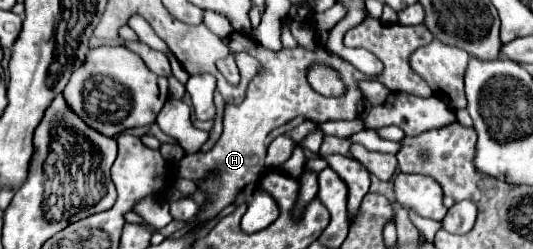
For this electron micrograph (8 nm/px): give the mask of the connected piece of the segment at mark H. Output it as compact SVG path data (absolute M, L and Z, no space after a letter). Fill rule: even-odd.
M243 33L231 34L231 37L223 39L225 43L229 43L231 53L225 59L217 61L217 69L221 71L221 75L231 83L237 85L239 83L239 69L235 63L235 54L246 51L265 67L265 71L261 75L257 75L247 89L247 97L241 105L237 105L235 109L227 109L227 117L223 119L225 129L223 135L219 137L219 141L215 143L215 147L207 153L193 153L193 155L185 155L177 165L175 165L175 173L177 177L189 179L193 181L205 195L203 205L199 207L195 221L197 227L207 225L211 219L215 219L227 205L233 205L237 195L243 191L245 185L259 181L263 167L265 167L265 137L271 129L285 125L287 121L291 121L293 117L305 117L309 121L327 121L327 119L355 119L357 115L357 101L363 97L361 91L357 89L357 81L359 79L367 79L359 69L355 69L351 63L345 63L343 59L337 59L337 55L325 51L323 47L319 47L317 51L307 51L303 47L297 49L281 49L281 51L269 51L263 49L261 45L256 45L250 38ZM313 63L325 63L329 67L333 67L341 81L347 85L345 87L345 95L341 97L325 97L319 95L317 91L313 91L313 87L307 81L307 73L309 67Z

